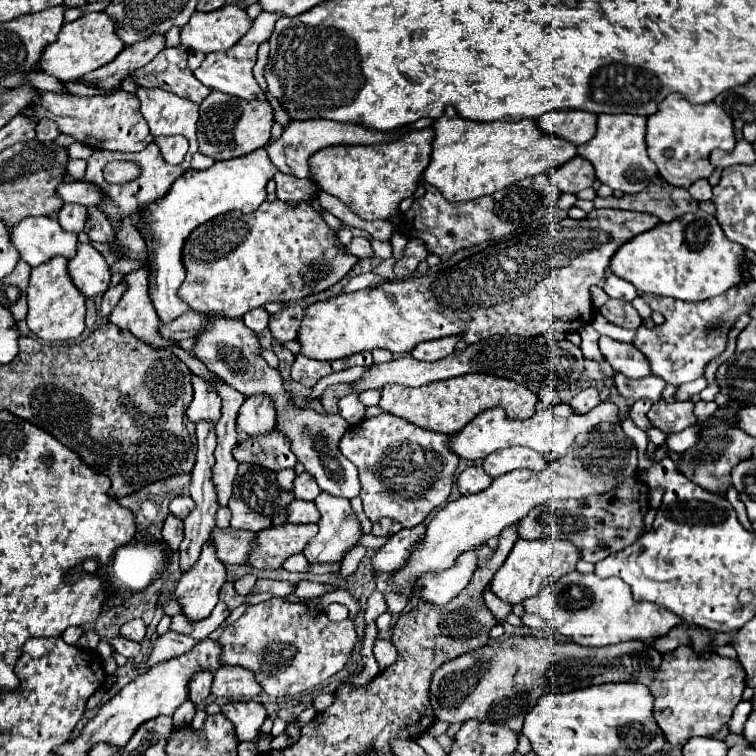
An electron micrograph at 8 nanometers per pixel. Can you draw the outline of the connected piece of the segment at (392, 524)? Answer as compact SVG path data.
M380 519L376 523L372 523L372 531L370 535L394 535L402 529L402 525L394 519Z

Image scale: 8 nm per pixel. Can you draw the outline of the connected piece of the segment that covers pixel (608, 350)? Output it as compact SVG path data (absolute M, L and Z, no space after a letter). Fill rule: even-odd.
M600 337L600 351L604 359L612 365L612 369L618 373L624 373L626 377L642 379L650 375L648 359L632 343L622 343L610 337Z

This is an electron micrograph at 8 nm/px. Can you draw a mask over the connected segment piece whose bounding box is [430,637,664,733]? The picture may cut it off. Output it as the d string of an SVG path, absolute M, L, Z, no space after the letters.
M508 637L444 663L434 673L430 701L440 721L462 723L478 719L506 725L514 733L520 733L524 715L542 695L604 683L642 683L650 687L660 671L662 657L664 655L646 641L588 649L576 643L560 643L552 637Z

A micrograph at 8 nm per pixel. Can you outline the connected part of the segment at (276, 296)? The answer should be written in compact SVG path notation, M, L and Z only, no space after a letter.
M276 199L274 203L264 201L254 213L244 215L240 211L230 211L196 227L184 243L182 261L186 267L186 281L182 283L178 297L188 303L192 311L202 311L210 315L220 313L224 317L240 319L250 309L264 307L266 303L288 303L332 287L352 269L358 259L342 251L336 233L324 223L324 219L316 213L312 205L300 203L296 207L284 207L282 201Z

